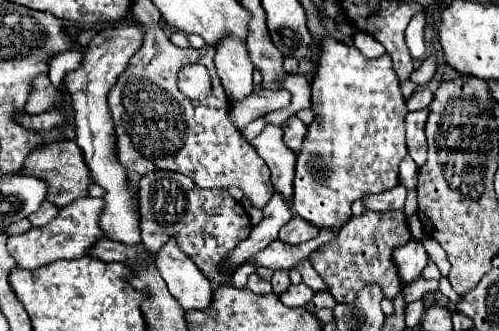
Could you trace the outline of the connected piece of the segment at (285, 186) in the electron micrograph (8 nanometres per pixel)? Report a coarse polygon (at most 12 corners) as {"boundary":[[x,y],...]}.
{"boundary":[[279,126],[251,142],[271,170],[277,194],[291,200],[295,154]]}

